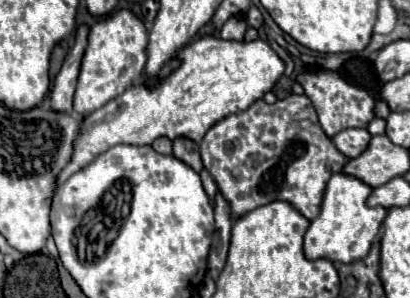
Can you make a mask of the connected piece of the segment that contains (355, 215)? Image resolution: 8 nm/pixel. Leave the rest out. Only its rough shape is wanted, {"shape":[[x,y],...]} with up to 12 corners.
{"shape":[[335,173],[305,233],[307,259],[363,259],[387,215]]}

